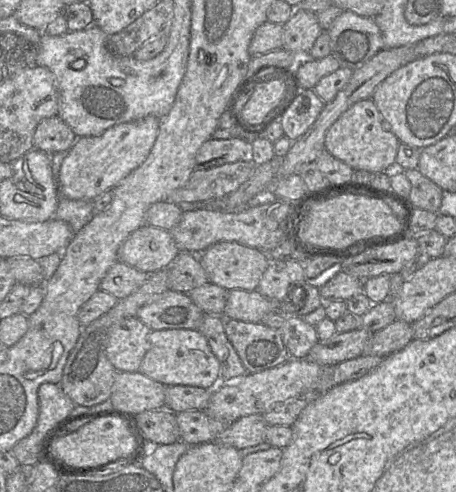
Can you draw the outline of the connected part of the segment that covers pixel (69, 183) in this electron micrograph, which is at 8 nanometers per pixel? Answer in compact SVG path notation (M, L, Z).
M148 115L114 125L101 135L81 137L67 152L57 178L60 197L93 201L103 192L113 189L148 157L157 138L161 120Z

